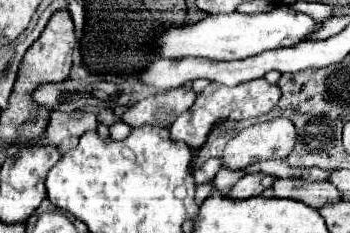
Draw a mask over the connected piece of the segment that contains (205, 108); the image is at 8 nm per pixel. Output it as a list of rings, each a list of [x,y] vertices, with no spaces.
[[[257,78],[251,82],[245,82],[241,86],[221,86],[217,82],[211,82],[195,100],[195,104],[183,112],[169,128],[173,142],[185,142],[189,148],[201,148],[207,140],[209,130],[221,122],[221,120],[243,120],[243,118],[253,118],[253,116],[261,116],[267,114],[269,110],[273,110],[279,102],[281,90],[275,84],[269,84],[265,78]]]

